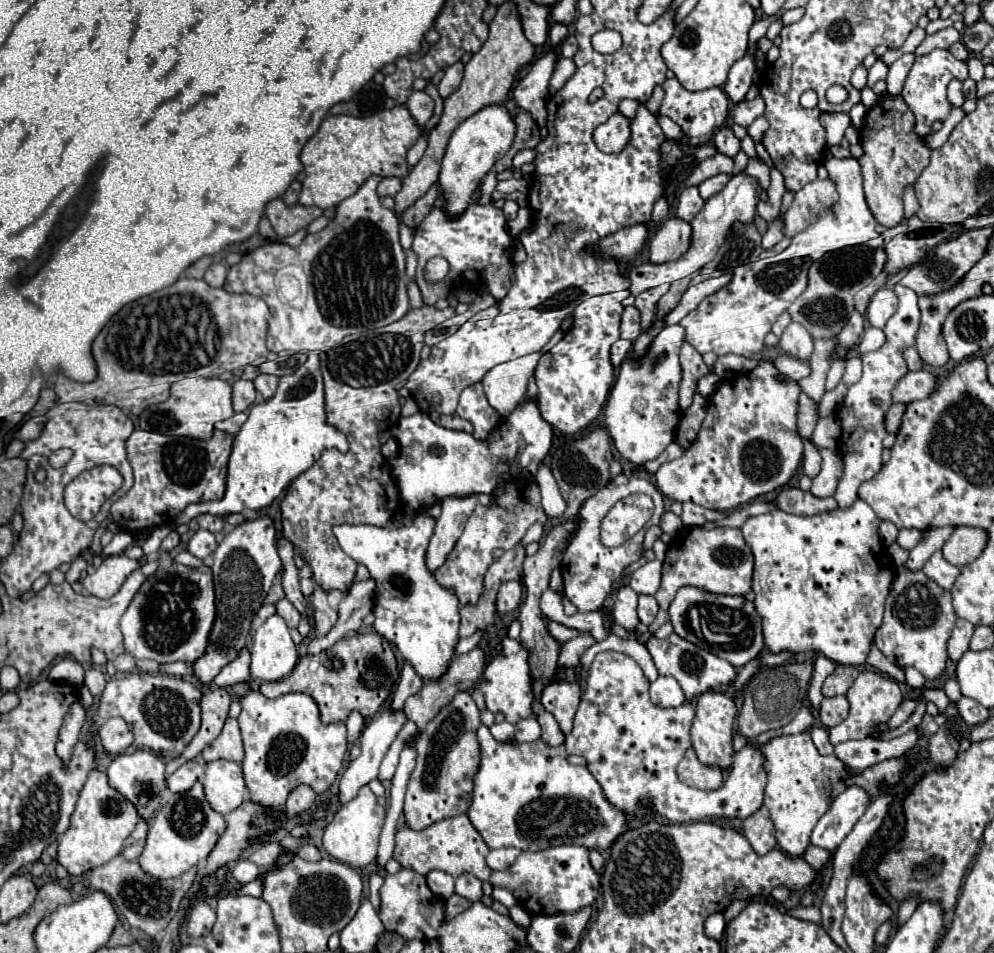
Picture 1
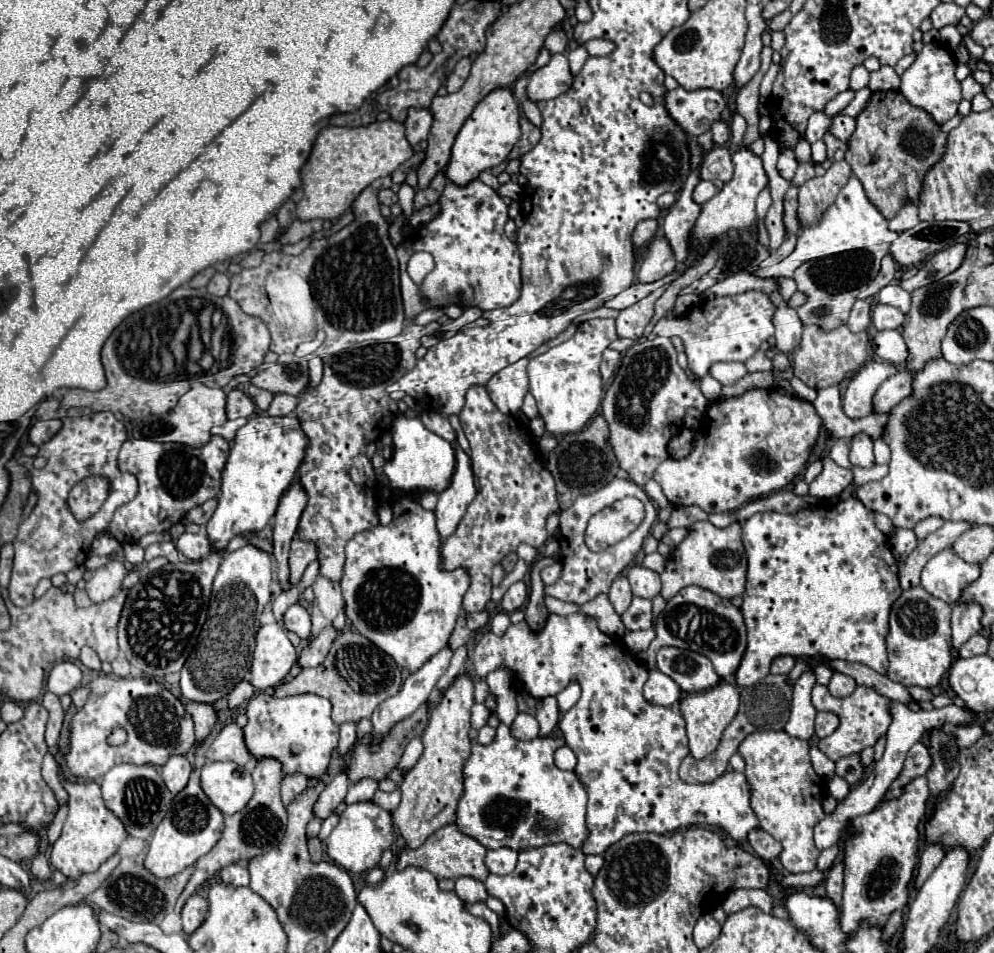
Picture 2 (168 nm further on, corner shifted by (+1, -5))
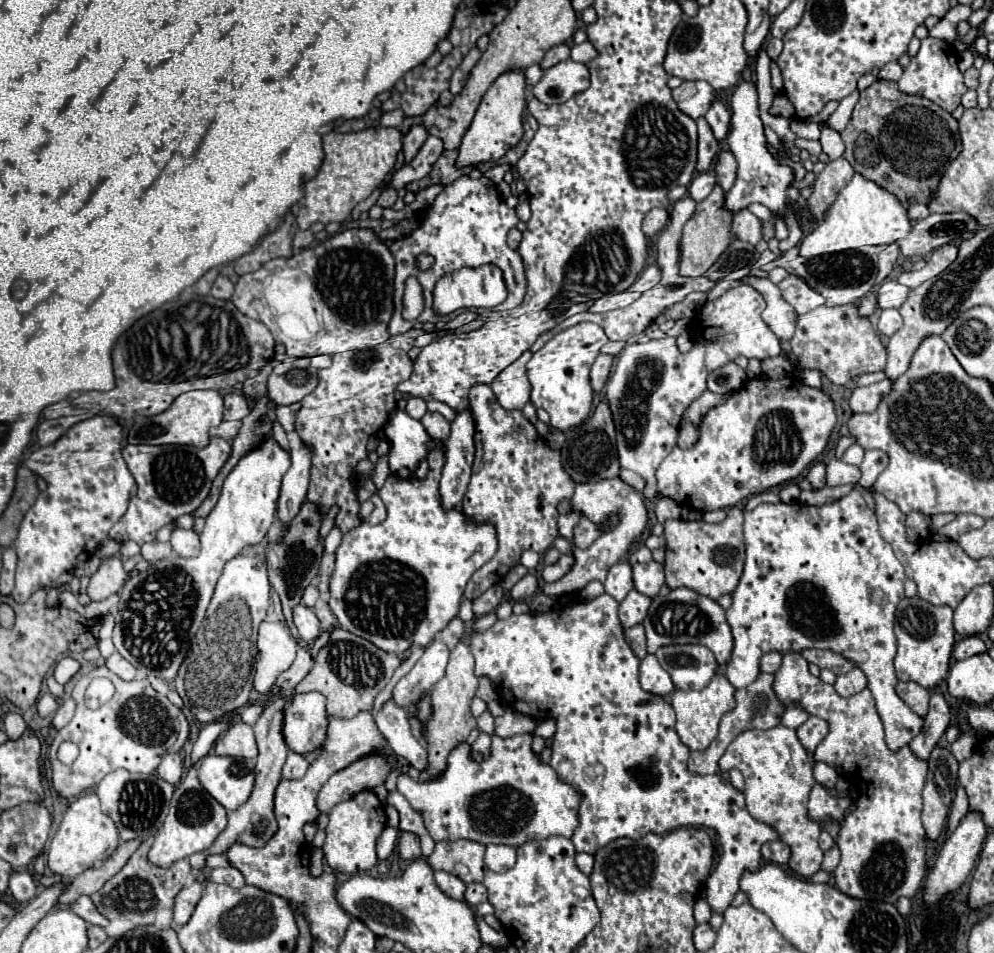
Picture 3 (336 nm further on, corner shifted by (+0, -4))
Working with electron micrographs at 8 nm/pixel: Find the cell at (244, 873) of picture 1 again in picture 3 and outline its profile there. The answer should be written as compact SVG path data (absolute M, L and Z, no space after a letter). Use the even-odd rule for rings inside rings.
M234 866L230 868L214 868L212 874L210 874L210 880L212 882L224 882L232 888L242 888L246 882L244 882L244 876L240 870L236 870Z

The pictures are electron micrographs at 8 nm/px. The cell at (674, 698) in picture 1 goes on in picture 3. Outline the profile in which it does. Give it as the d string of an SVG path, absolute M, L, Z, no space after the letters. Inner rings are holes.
M648 654L640 662L640 686L656 696L668 696L670 692L674 692L674 682L670 674L658 664L654 654Z

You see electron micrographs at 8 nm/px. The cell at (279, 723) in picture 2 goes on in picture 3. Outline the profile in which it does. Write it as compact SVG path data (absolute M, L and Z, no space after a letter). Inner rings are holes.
M320 692L294 694L284 706L284 742L296 754L308 754L322 748L326 740L328 718L326 698Z

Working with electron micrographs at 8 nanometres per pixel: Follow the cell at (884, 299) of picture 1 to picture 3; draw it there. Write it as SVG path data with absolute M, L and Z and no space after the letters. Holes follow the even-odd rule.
M882 310L878 318L878 330L886 336L892 336L902 326L902 316L898 310Z

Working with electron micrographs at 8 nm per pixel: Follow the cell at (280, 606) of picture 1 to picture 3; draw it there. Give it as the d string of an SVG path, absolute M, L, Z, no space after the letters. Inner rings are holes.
M302 602L294 608L294 626L298 628L298 634L306 644L312 644L320 634L320 622L316 614Z

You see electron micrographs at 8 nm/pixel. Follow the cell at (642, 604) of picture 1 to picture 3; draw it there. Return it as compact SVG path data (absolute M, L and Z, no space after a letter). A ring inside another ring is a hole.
M632 590L624 602L620 604L620 624L622 628L632 628L632 626L638 626L644 622L646 614L648 614L648 608L650 608L652 600L644 594L640 594L638 590Z

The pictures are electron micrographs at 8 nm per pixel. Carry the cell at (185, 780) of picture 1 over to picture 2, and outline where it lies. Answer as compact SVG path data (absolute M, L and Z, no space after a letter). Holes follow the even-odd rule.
M171 755L169 761L161 769L161 777L163 777L167 789L173 795L177 795L187 785L191 771L193 771L193 767L185 755Z

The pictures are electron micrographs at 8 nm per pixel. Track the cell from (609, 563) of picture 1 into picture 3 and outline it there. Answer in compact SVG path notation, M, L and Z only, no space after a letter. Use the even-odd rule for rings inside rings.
M612 478L612 480L606 480L606 482L588 482L588 484L582 484L582 486L576 486L574 490L574 496L572 496L572 510L568 514L562 514L558 518L558 534L562 538L566 538L570 544L574 544L574 526L578 524L578 520L582 516L590 518L590 520L604 520L608 514L612 512L622 512L622 522L612 528L610 532L606 532L604 536L600 536L590 548L586 550L580 550L576 546L572 546L572 556L574 556L574 566L570 568L568 574L564 574L558 582L552 582L552 584L544 584L542 586L542 592L550 598L560 598L564 594L574 594L574 592L580 592L588 582L592 580L598 580L598 582L606 582L606 574L608 570L620 562L632 542L636 542L642 532L646 530L646 522L648 522L648 512L646 512L646 506L644 506L644 498L640 492L636 492L632 486L628 486L626 482L622 482L620 478Z

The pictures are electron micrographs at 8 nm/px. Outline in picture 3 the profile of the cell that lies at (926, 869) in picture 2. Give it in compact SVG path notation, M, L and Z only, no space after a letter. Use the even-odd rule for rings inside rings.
M958 788L958 790L956 790L956 798L954 798L954 802L952 802L952 808L950 808L946 836L950 836L950 834L958 828L960 820L966 816L966 812L968 812L968 796L966 796L966 792L964 792L962 788Z

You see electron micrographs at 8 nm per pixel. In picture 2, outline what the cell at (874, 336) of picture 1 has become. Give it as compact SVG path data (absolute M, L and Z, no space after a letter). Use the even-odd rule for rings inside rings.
M879 331L873 339L873 351L889 363L903 365L907 359L907 347L899 331Z

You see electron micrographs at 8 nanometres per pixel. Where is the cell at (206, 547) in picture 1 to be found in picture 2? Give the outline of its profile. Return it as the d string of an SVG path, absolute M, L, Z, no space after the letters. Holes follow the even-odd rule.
M201 531L197 535L193 533L183 533L179 535L179 539L175 541L175 547L187 557L187 559L203 559L209 553L209 539L207 535Z

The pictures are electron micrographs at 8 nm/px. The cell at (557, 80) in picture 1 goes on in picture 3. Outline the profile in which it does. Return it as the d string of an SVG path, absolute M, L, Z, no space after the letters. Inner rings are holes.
M584 42L584 44L580 44L580 46L572 46L572 60L574 62L582 62L582 64L586 64L586 62L590 62L592 58L596 56L596 50L594 50L594 46L590 44L590 42Z

